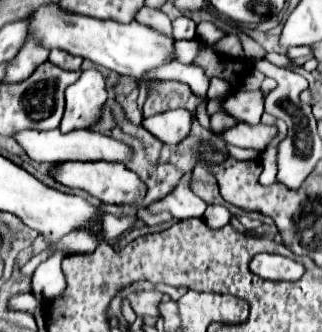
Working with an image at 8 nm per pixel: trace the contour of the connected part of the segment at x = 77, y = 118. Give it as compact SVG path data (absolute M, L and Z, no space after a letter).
M84 70L80 78L66 90L66 112L60 124L62 132L88 128L96 122L106 102L106 82L98 70Z

